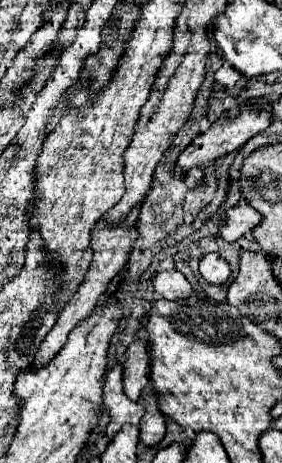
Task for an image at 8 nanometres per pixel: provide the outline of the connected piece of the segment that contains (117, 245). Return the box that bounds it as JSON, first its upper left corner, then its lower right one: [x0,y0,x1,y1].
[31,217,137,371]

